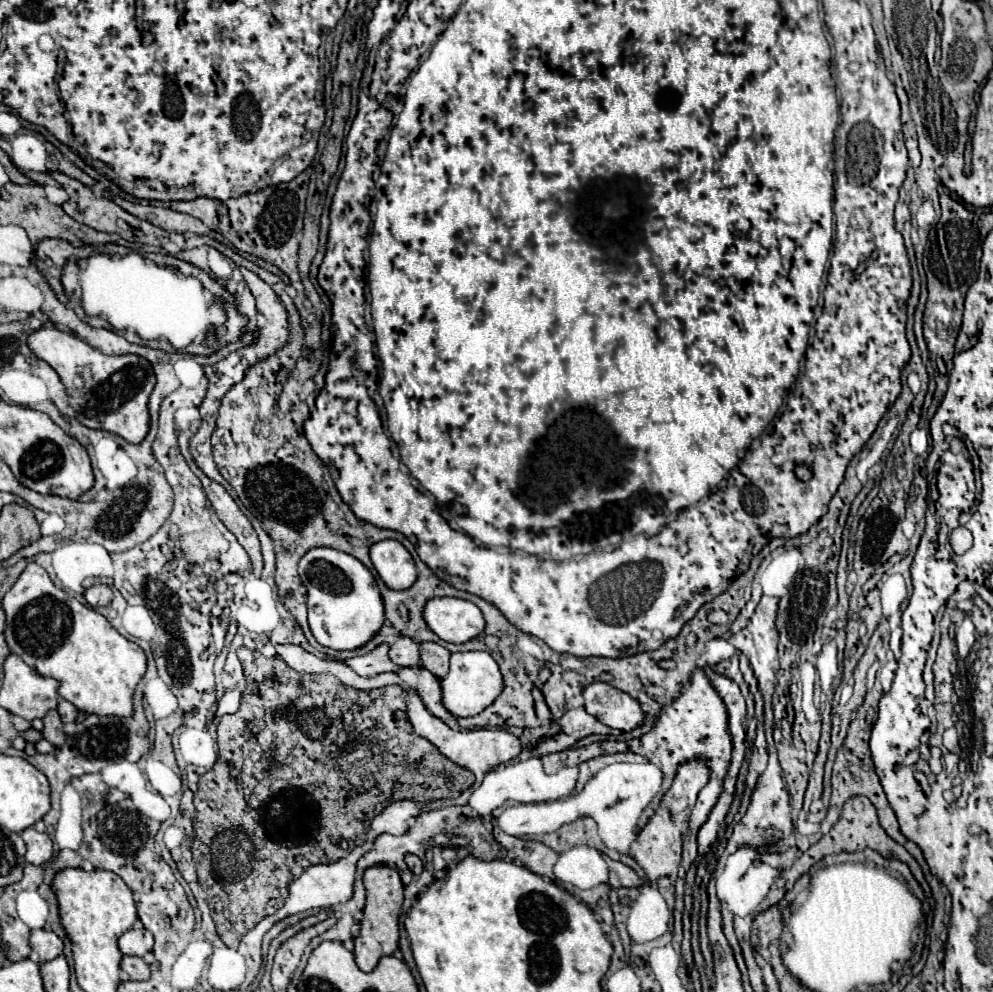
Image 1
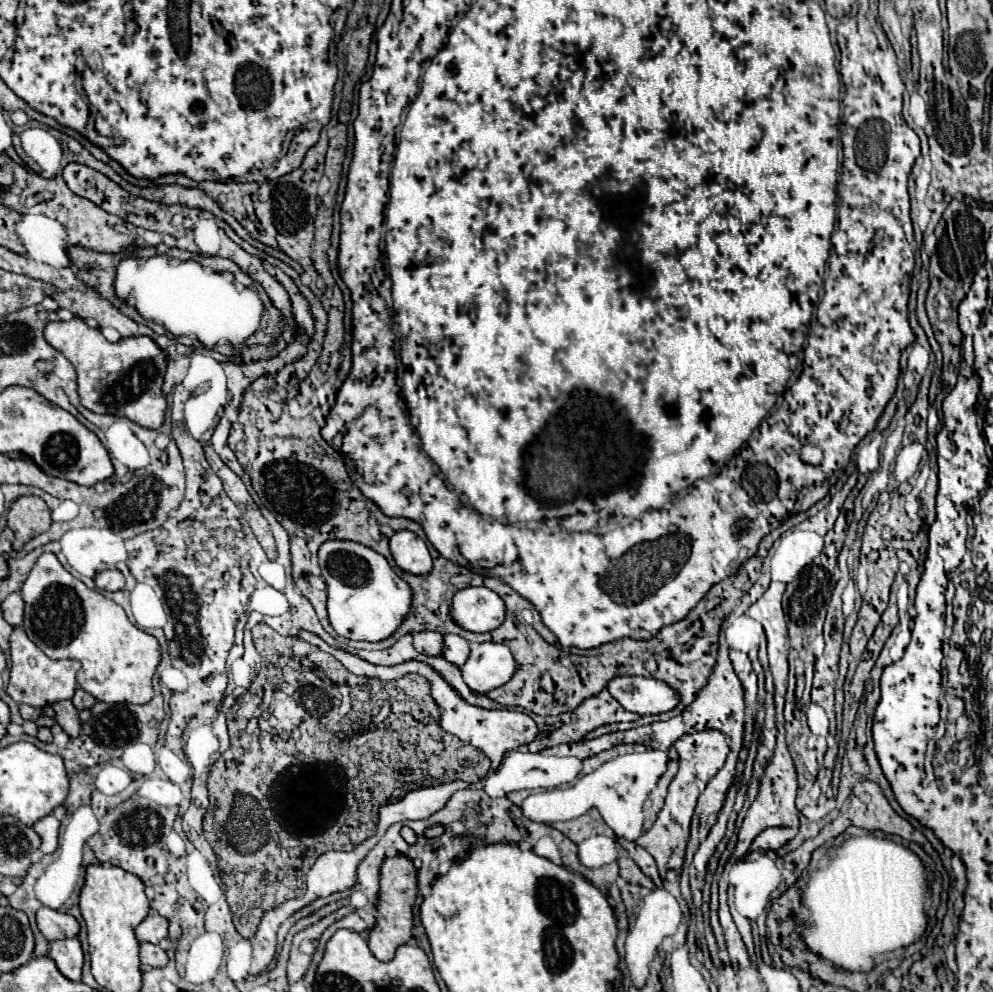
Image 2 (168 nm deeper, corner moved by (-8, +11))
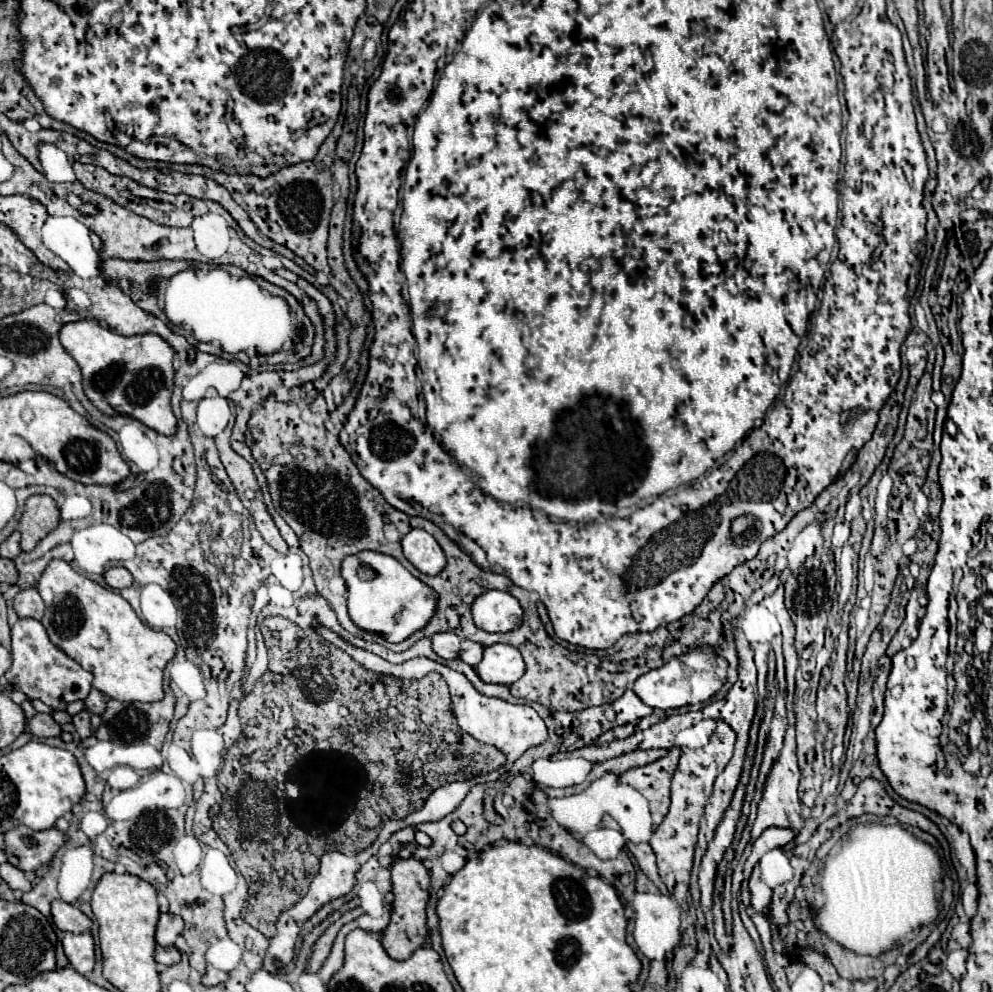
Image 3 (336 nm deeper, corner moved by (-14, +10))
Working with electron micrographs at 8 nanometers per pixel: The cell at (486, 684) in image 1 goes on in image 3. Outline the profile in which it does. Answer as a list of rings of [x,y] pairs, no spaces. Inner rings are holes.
[[[492,644],[484,648],[484,658],[476,666],[480,680],[488,684],[514,684],[524,674],[524,660],[510,644]]]

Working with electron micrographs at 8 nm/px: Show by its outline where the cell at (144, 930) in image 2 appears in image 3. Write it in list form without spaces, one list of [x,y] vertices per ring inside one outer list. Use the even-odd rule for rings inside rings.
[[[160,914],[158,926],[156,926],[156,942],[160,946],[172,946],[174,940],[180,936],[182,928],[184,928],[184,922],[180,916]]]

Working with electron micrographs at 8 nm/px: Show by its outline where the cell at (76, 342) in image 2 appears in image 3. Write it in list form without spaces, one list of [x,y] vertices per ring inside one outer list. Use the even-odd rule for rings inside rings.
[[[90,318],[64,324],[60,342],[80,364],[84,394],[100,412],[108,416],[132,416],[160,434],[174,434],[176,416],[170,408],[174,350],[160,336],[120,336]]]

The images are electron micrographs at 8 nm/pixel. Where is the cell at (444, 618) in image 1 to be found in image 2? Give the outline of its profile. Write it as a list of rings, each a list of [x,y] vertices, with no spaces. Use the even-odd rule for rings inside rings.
[[[466,587],[454,595],[450,615],[452,619],[474,633],[496,629],[504,621],[504,601],[488,587]]]

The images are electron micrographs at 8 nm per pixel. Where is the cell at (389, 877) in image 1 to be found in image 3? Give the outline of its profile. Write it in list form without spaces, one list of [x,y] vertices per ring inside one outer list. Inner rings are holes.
[[[398,858],[390,866],[392,872],[392,894],[394,894],[394,904],[392,904],[392,920],[388,928],[382,932],[382,946],[386,954],[394,960],[406,960],[414,950],[418,950],[426,936],[426,902],[430,896],[430,874],[424,868],[424,864],[416,858]]]

